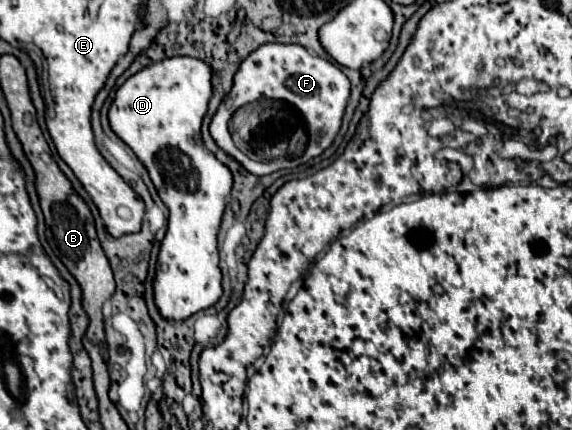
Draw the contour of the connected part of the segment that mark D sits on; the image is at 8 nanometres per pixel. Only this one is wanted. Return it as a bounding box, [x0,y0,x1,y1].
[108,56,232,320]

